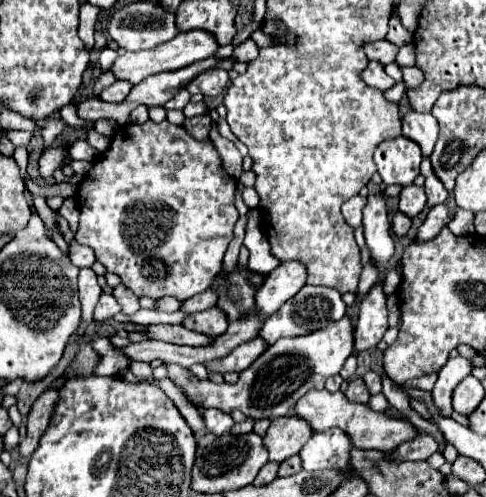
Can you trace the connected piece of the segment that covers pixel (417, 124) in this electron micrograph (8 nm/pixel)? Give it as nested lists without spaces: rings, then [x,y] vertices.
[[[409,111],[403,117],[403,135],[409,137],[411,141],[415,141],[421,147],[423,155],[429,157],[435,147],[437,135],[439,135],[439,125],[431,113],[423,115],[423,113]]]

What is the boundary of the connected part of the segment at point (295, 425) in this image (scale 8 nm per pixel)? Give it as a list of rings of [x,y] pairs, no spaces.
[[[277,417],[271,421],[271,427],[263,437],[263,447],[269,451],[269,461],[281,463],[291,455],[297,455],[311,435],[313,431],[305,421],[297,421],[295,417]]]

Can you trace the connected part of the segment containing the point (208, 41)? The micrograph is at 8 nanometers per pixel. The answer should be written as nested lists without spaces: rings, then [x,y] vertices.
[[[189,31],[189,33],[179,33],[173,41],[169,41],[169,45],[157,45],[157,49],[147,49],[141,53],[127,51],[123,57],[117,57],[115,63],[107,71],[111,71],[115,75],[115,79],[123,79],[123,81],[129,81],[131,85],[137,85],[143,79],[147,79],[149,75],[163,73],[163,71],[177,71],[177,69],[183,69],[195,61],[207,59],[217,49],[219,49],[219,45],[213,45],[213,37],[209,37],[209,33]]]

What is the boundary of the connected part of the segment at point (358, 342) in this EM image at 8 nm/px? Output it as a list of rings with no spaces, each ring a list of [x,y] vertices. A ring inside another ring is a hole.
[[[375,283],[367,297],[361,301],[359,319],[355,327],[355,353],[377,347],[383,333],[387,331],[387,297],[383,293],[383,283]]]

